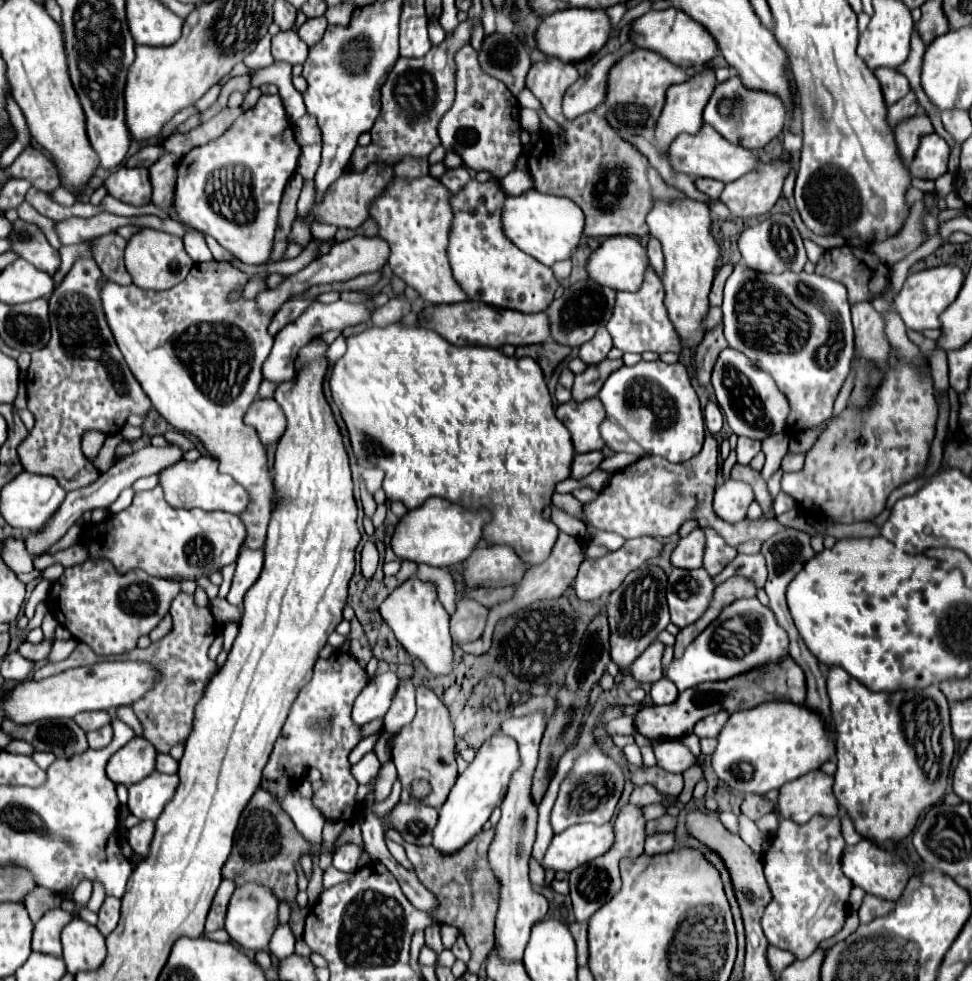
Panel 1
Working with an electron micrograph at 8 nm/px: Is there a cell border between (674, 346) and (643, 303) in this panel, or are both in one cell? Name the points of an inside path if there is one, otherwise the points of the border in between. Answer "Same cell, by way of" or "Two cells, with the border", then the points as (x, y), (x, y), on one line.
Same cell, by way of (651, 322)

